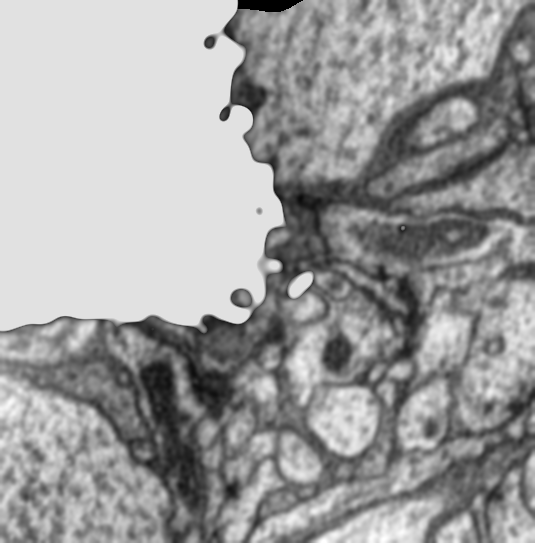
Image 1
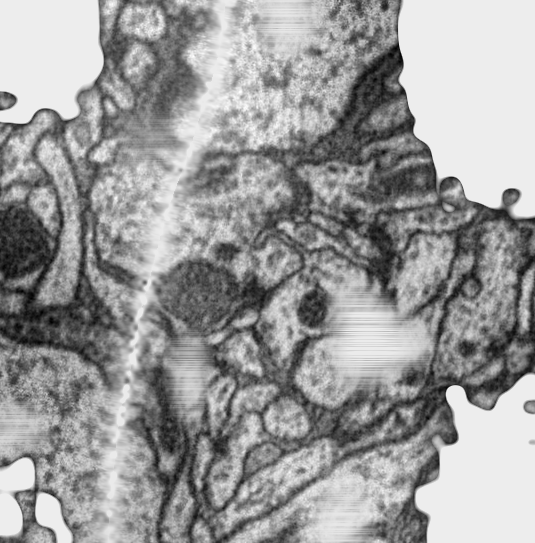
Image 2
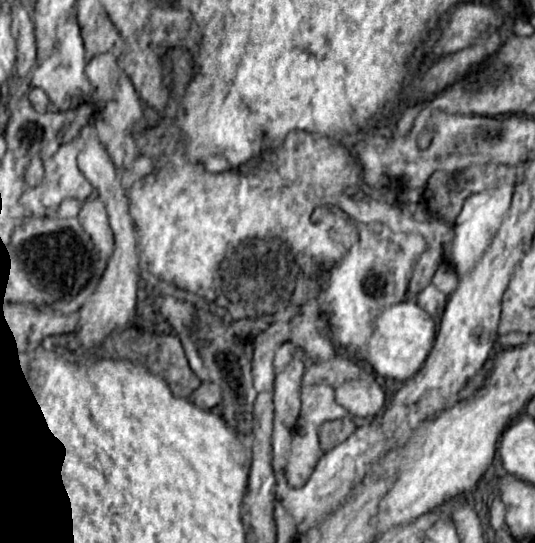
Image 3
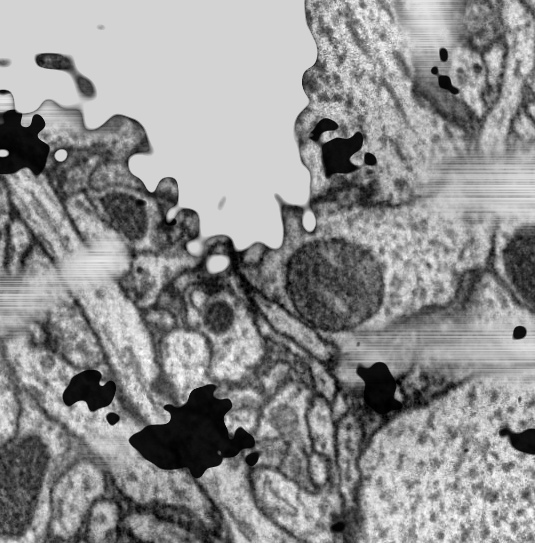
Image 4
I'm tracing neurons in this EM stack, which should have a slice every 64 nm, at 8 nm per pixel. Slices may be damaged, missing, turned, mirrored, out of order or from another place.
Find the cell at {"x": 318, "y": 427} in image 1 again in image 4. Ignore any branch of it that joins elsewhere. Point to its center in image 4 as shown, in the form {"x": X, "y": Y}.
{"x": 185, "y": 357}

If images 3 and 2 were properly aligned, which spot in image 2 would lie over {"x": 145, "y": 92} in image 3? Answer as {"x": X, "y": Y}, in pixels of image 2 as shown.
{"x": 106, "y": 82}

